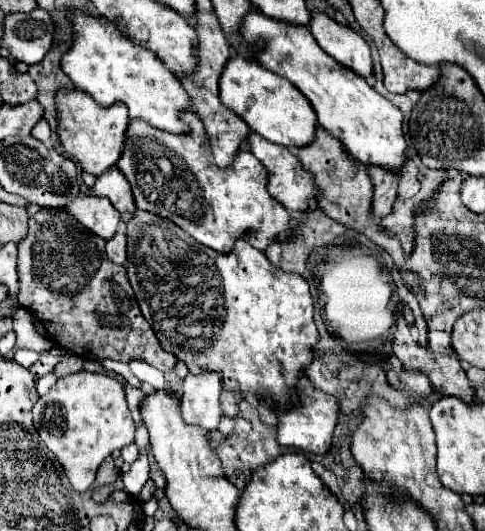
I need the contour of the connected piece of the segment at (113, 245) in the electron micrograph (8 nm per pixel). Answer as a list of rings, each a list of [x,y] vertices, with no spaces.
[[[121,227],[113,239],[107,241],[107,257],[117,263],[117,265],[123,265],[125,259],[127,259],[127,253],[125,253],[125,243],[127,243],[127,237],[125,237],[125,227]]]

